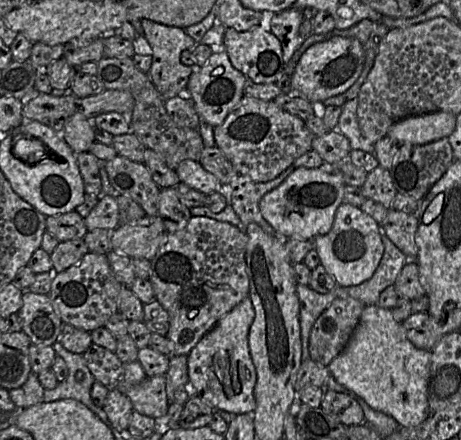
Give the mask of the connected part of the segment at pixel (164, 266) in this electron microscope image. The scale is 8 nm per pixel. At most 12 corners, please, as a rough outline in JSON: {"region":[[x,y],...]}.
{"region":[[191,217],[150,260],[188,355],[249,295],[245,231]]}

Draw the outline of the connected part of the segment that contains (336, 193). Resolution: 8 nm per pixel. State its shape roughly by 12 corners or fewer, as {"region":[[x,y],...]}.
{"region":[[298,168],[259,203],[284,239],[327,234],[345,183]]}

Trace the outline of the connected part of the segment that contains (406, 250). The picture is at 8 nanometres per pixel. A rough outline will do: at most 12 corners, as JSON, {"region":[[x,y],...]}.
{"region":[[389,209],[380,227],[395,246],[416,259],[418,219]]}

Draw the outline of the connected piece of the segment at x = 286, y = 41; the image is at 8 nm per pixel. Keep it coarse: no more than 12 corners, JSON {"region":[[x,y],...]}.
{"region":[[302,10],[273,13],[271,32],[289,62],[305,39],[299,34]]}

